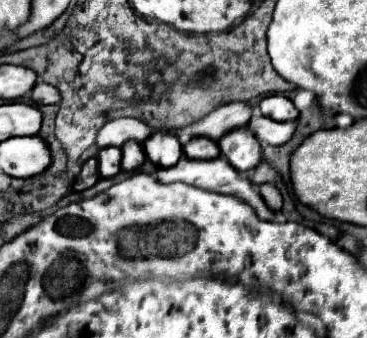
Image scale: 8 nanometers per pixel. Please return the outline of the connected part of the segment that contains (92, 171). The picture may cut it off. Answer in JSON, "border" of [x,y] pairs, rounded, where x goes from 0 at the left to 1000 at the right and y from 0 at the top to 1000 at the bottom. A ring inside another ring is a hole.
{"border":[[[243,467],[243,473],[226,485],[221,509],[210,515],[204,544],[199,544],[199,562],[204,562],[204,568],[226,568],[226,562],[248,556],[248,550],[253,550],[264,533],[270,533],[270,509],[264,509],[264,473],[259,473],[259,467]]]}

